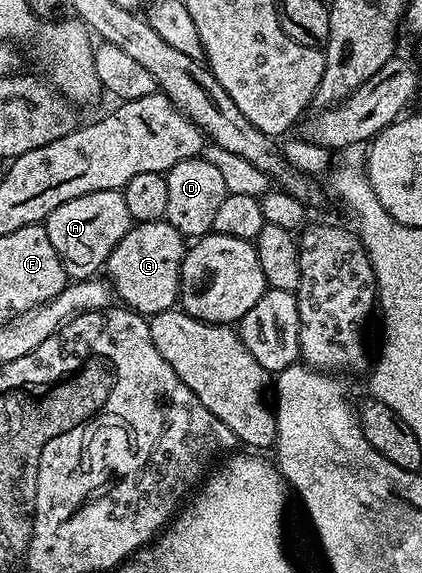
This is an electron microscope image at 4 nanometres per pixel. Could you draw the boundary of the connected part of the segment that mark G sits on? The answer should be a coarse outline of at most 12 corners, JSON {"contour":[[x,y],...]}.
{"contour":[[166,218],[136,223],[105,276],[148,318],[179,299],[188,245]]}

